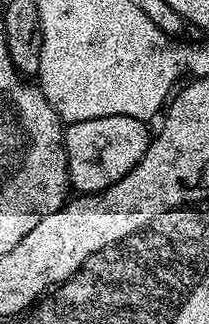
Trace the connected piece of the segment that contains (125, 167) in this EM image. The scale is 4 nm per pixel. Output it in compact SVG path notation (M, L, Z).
M101 116L93 120L81 120L80 122L72 122L66 127L63 135L63 143L65 144L65 152L67 153L67 181L72 191L79 194L100 194L105 188L109 188L113 184L117 184L117 180L121 180L128 172L130 172L139 161L145 156L147 146L151 143L153 134L149 129L147 131L148 123L141 118L134 118L133 116Z

